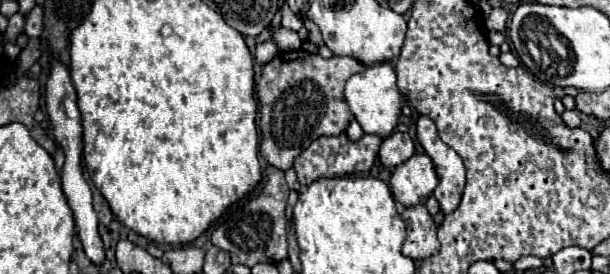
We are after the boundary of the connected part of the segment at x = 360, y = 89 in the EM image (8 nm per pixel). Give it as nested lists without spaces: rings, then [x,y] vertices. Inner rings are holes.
[[[374,64],[368,66],[368,70],[354,74],[346,86],[344,86],[344,98],[362,126],[366,134],[376,134],[380,138],[388,138],[396,124],[398,124],[398,114],[400,114],[400,90],[396,86],[396,72],[390,64]]]

